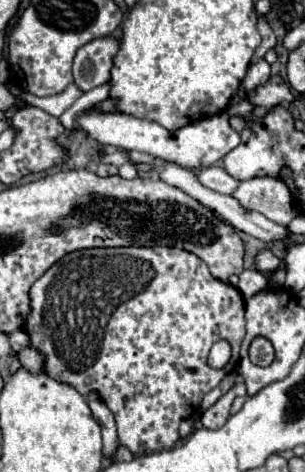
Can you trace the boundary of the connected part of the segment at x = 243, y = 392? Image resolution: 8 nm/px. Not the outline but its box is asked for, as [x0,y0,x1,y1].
[201,383,247,429]

